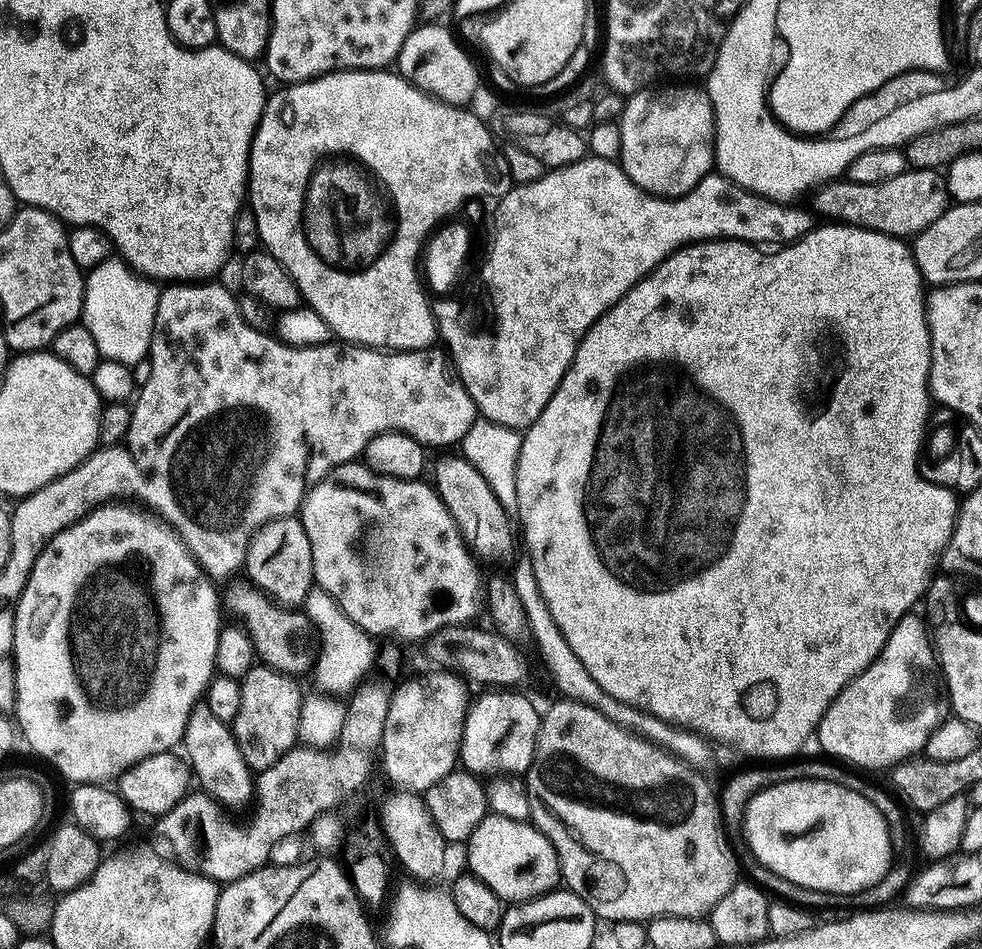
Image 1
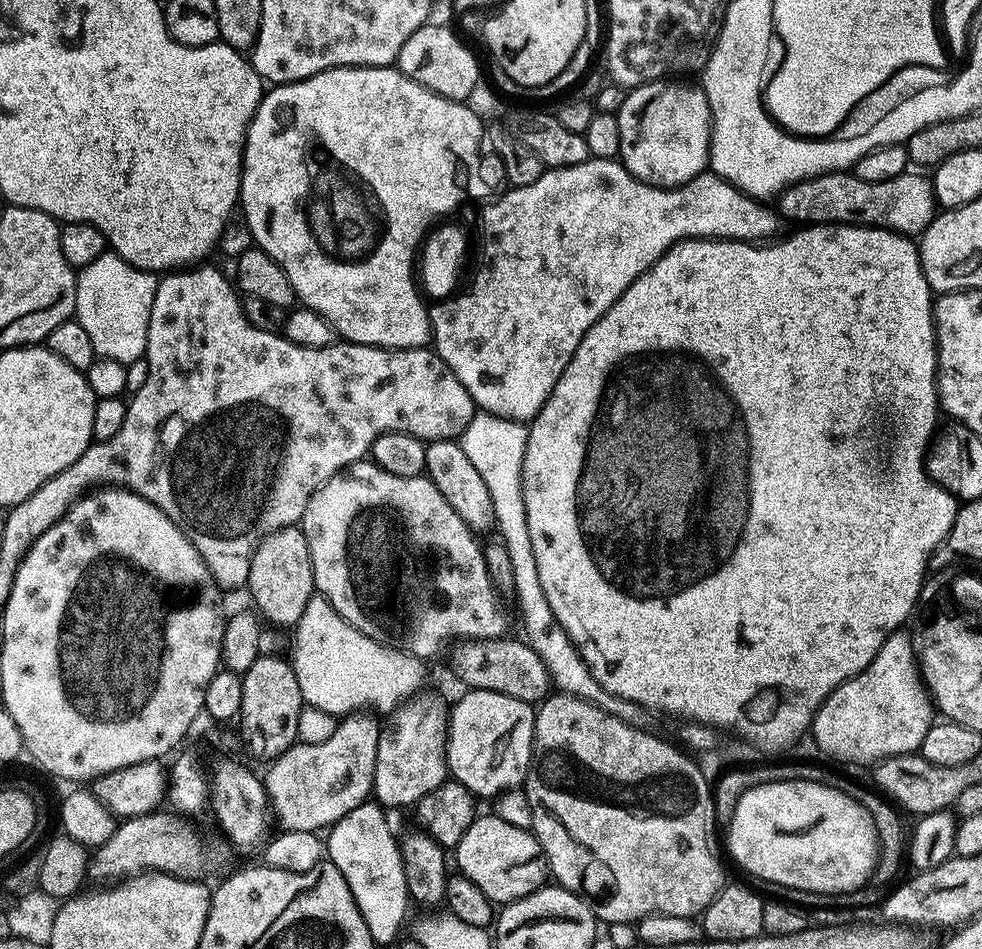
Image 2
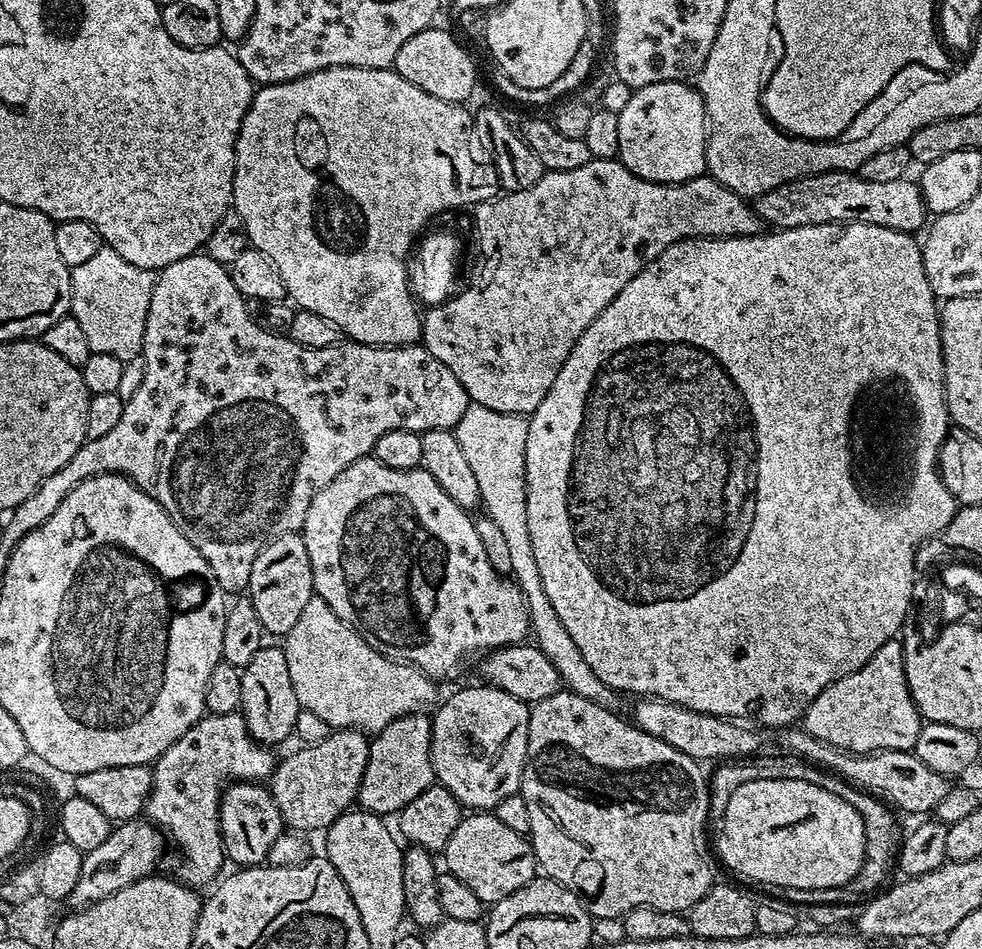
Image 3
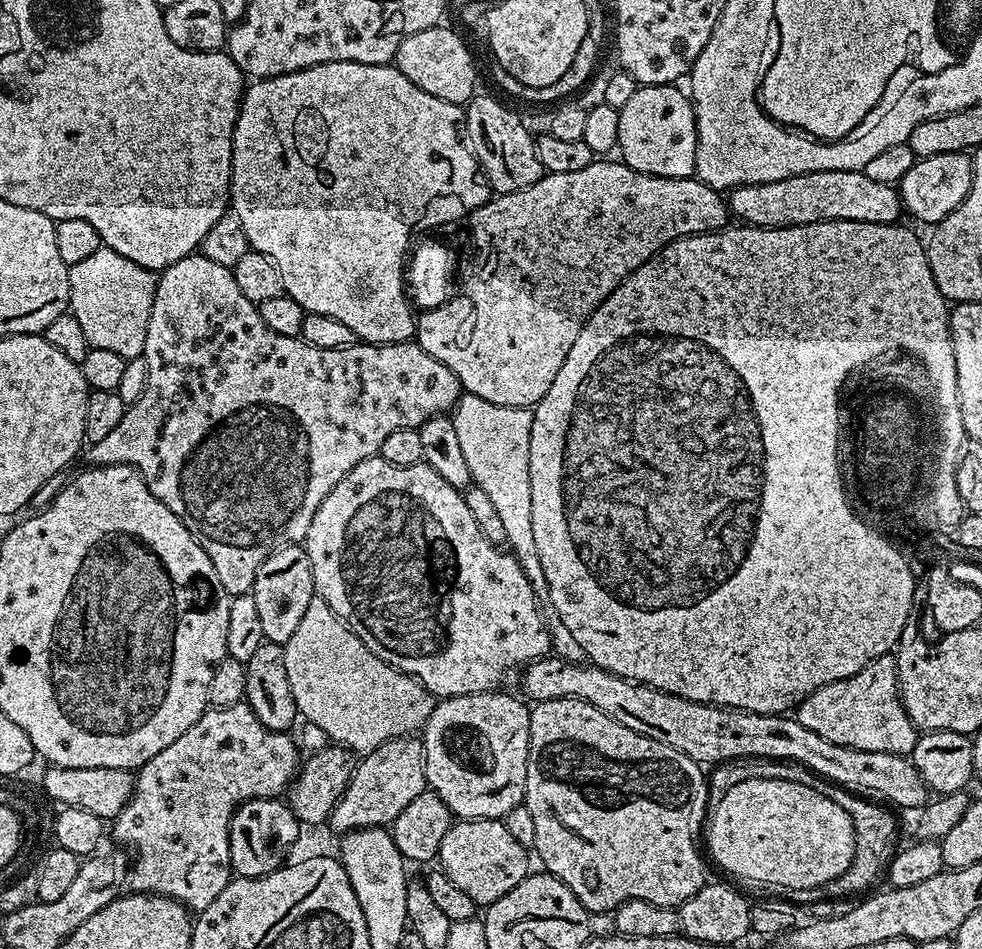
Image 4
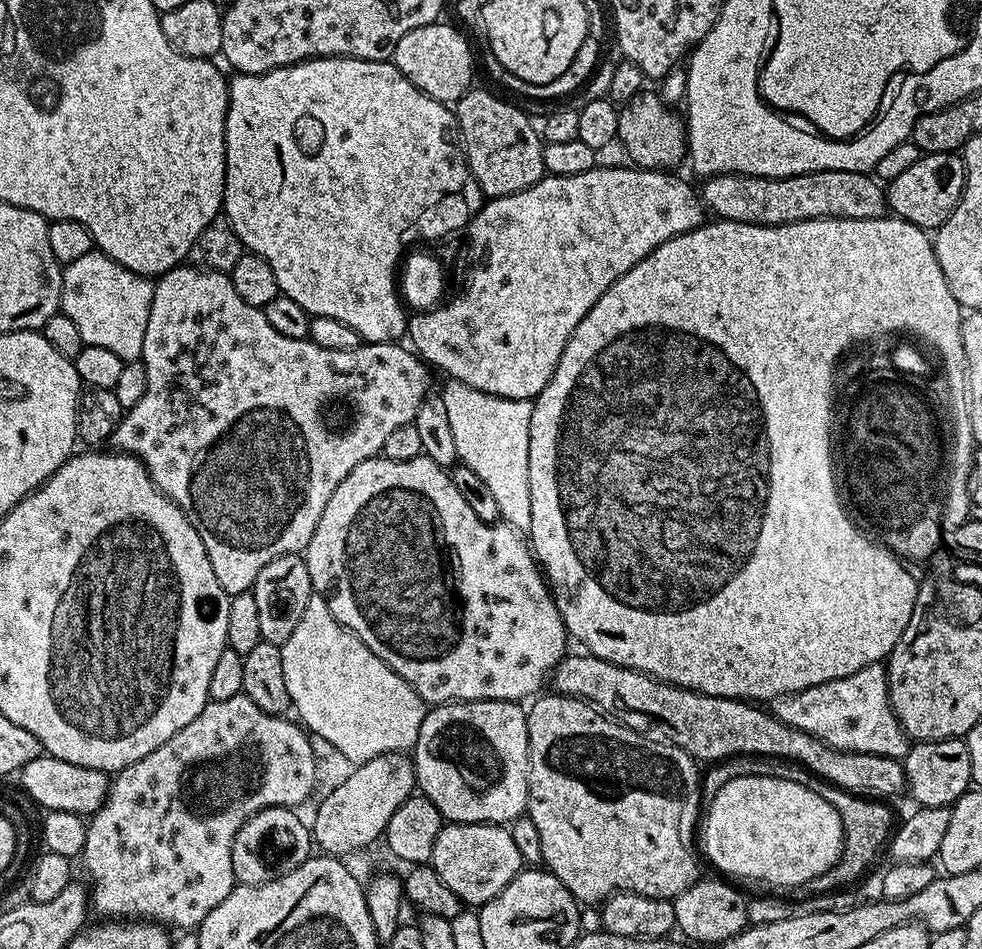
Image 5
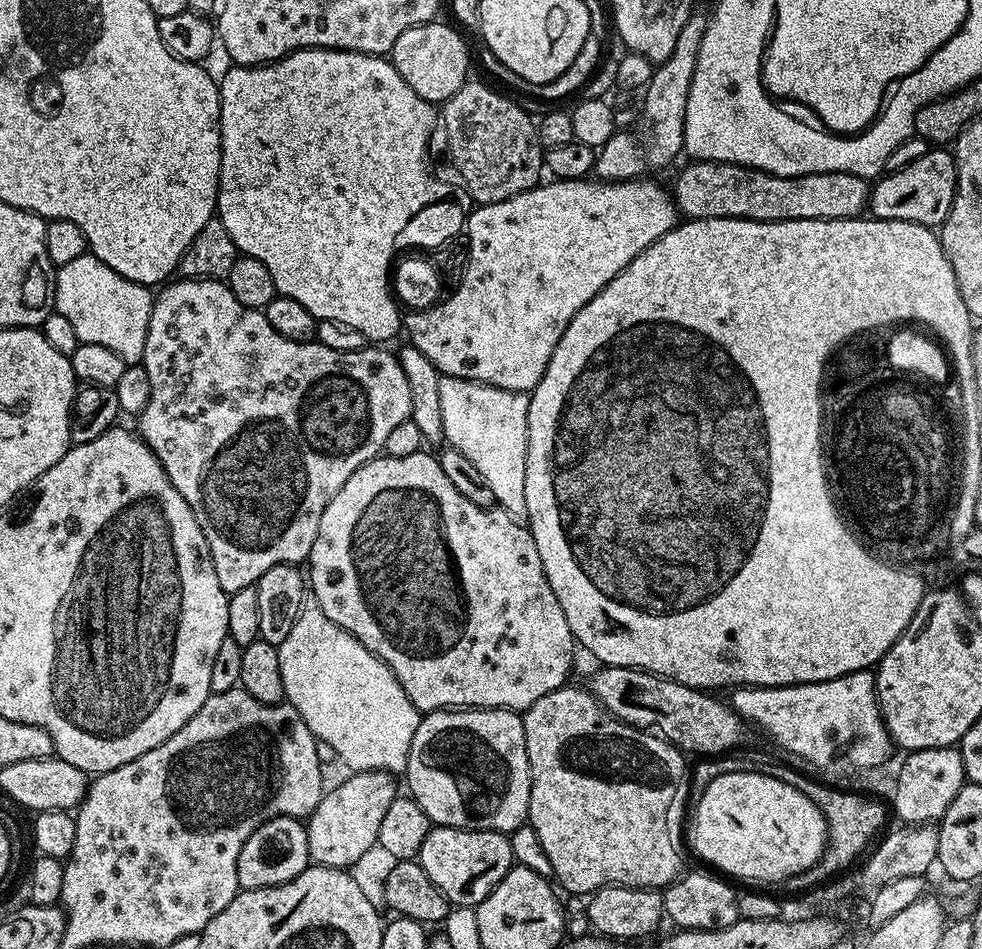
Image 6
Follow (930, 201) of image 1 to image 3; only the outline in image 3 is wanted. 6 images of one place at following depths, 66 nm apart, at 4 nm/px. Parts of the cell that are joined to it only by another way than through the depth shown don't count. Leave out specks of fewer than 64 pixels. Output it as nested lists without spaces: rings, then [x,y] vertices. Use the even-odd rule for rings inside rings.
[[[852,170],[799,176],[755,197],[754,207],[761,221],[776,230],[801,228],[807,224],[877,224],[883,228],[916,234],[925,227],[930,216],[924,205],[922,190],[915,179],[866,182],[866,178]]]

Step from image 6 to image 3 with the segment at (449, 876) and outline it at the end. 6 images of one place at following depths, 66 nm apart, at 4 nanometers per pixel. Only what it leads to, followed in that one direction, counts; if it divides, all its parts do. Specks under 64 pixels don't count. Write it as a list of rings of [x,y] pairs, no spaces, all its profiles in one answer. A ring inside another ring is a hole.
[[[495,814],[465,815],[454,830],[450,842],[442,849],[442,860],[443,856],[445,862],[448,863],[445,864],[447,871],[451,872],[453,876],[462,878],[462,882],[466,882],[466,886],[470,886],[470,890],[474,890],[474,894],[478,894],[478,898],[485,906],[494,905],[502,898],[522,890],[538,876],[536,855],[529,837],[518,834],[514,830],[510,830],[510,826],[498,822]]]

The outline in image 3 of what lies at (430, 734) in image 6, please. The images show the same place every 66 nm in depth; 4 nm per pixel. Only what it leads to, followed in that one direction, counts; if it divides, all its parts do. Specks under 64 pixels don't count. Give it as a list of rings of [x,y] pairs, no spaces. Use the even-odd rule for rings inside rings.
[[[479,687],[460,688],[435,709],[436,716],[431,719],[432,770],[438,783],[465,809],[495,810],[498,802],[519,793],[528,757],[530,708],[506,690]]]

